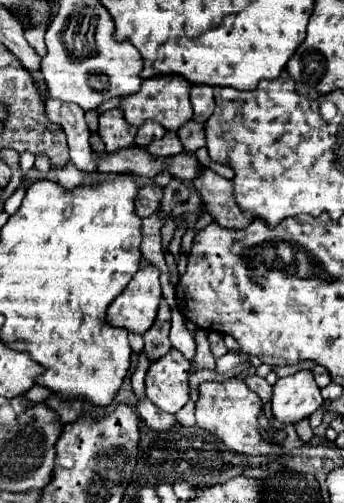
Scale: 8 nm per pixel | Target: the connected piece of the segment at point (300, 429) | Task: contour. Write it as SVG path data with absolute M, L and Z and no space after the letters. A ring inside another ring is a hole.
M310 418L300 420L300 422L296 424L296 432L298 432L298 436L300 436L300 440L302 440L302 442L308 442L308 440L314 436L312 426L310 426Z

